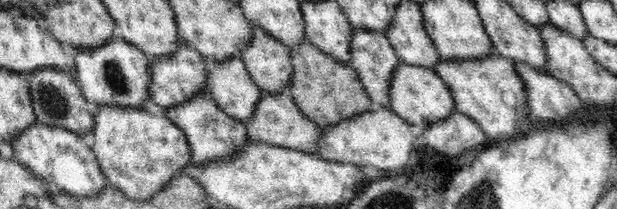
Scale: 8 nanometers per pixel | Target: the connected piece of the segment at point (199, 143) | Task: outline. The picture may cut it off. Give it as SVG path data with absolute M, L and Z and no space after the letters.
M208 89L200 90L190 100L168 108L165 113L176 126L180 127L180 130L184 131L184 135L190 143L191 162L194 164L202 166L202 164L208 164L214 160L230 158L230 154L242 152L242 148L251 142L244 123L229 117L223 110L220 110Z

